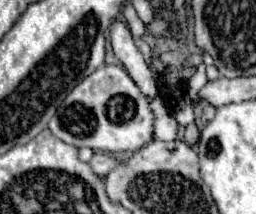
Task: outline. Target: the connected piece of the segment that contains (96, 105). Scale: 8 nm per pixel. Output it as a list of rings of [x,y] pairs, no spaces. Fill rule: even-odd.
[[[102,66],[84,78],[60,104],[50,120],[50,132],[76,148],[88,146],[98,152],[140,150],[154,140],[154,116],[144,98],[122,66]]]

